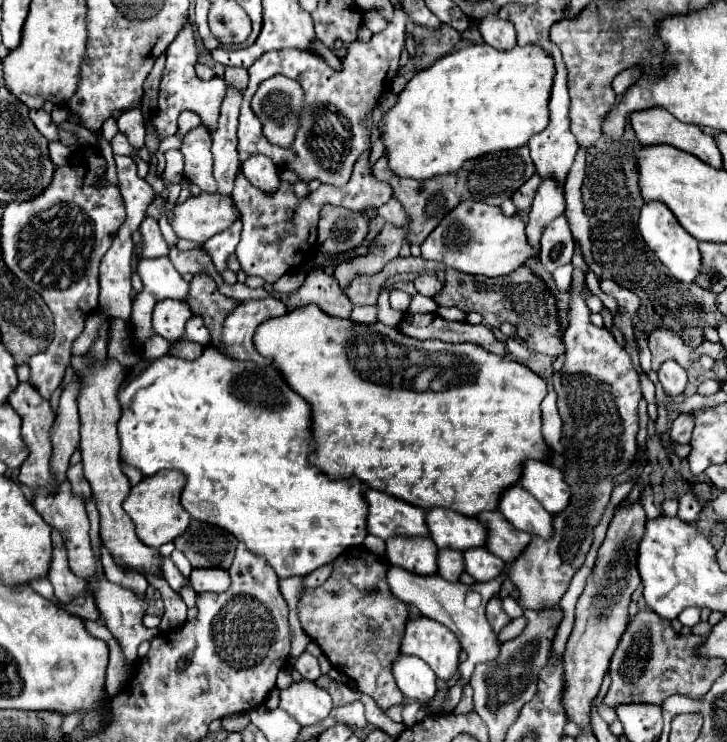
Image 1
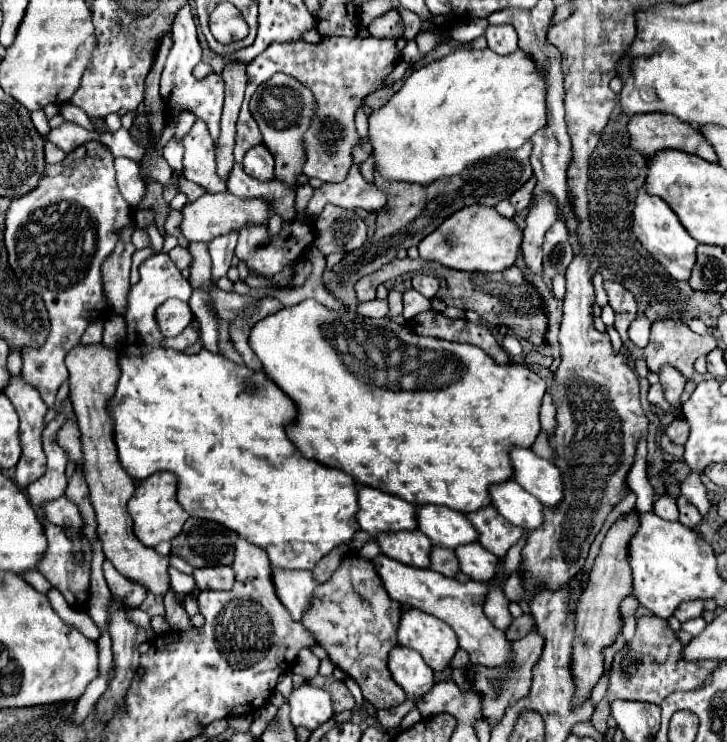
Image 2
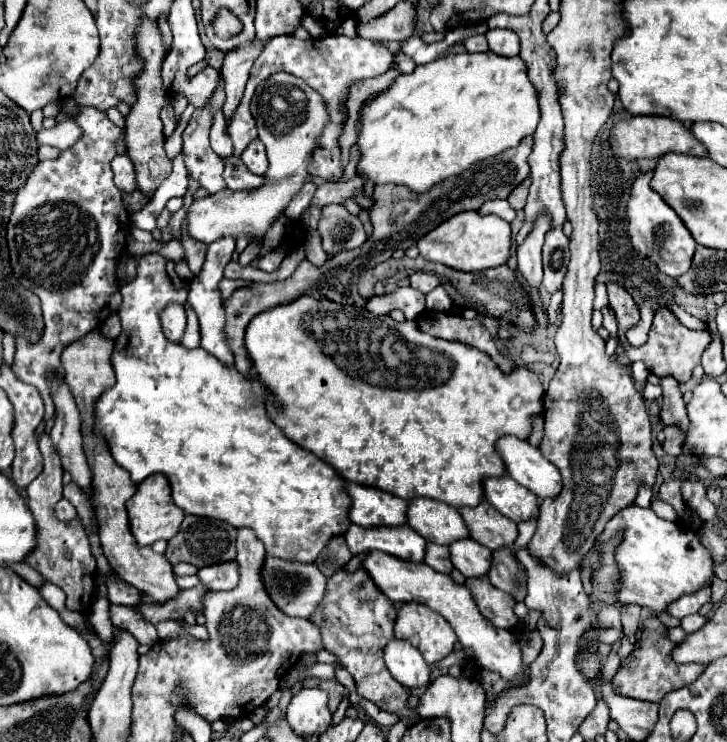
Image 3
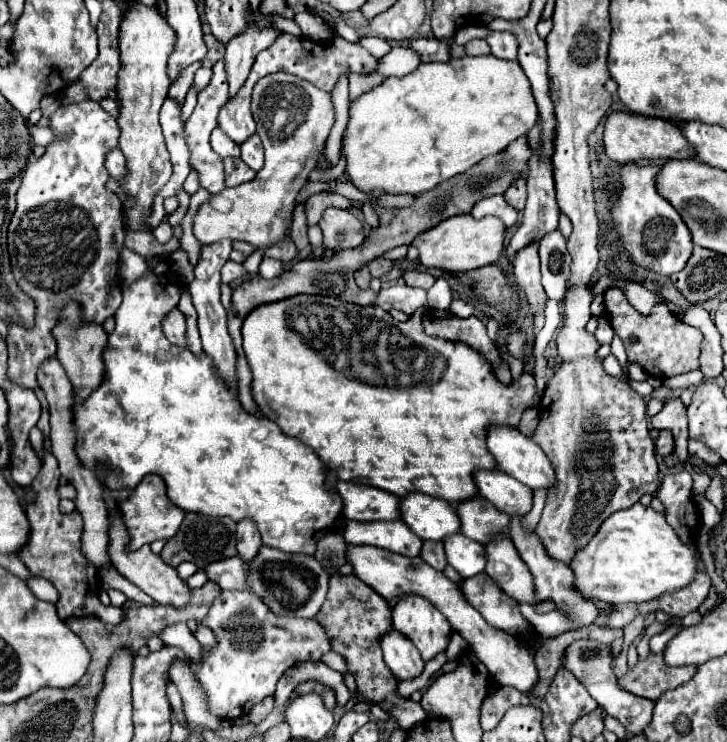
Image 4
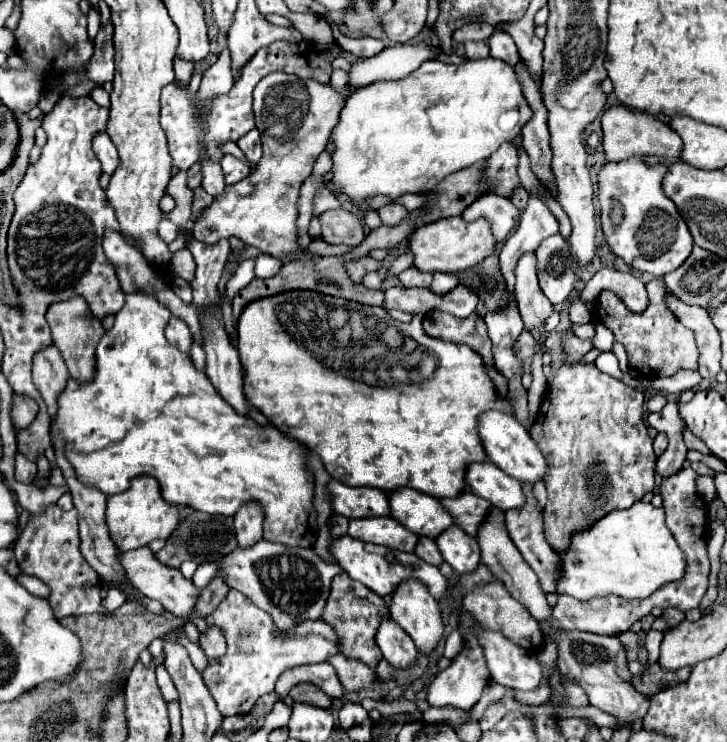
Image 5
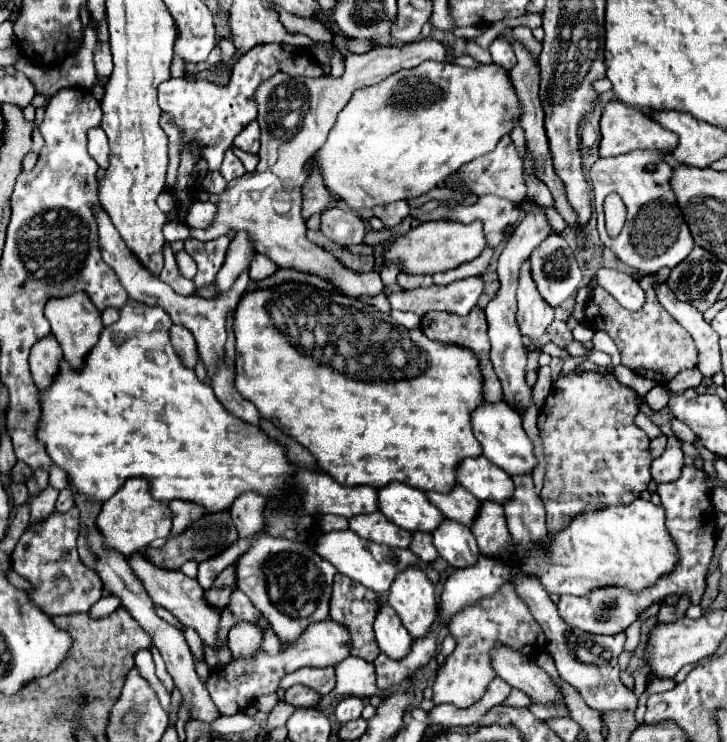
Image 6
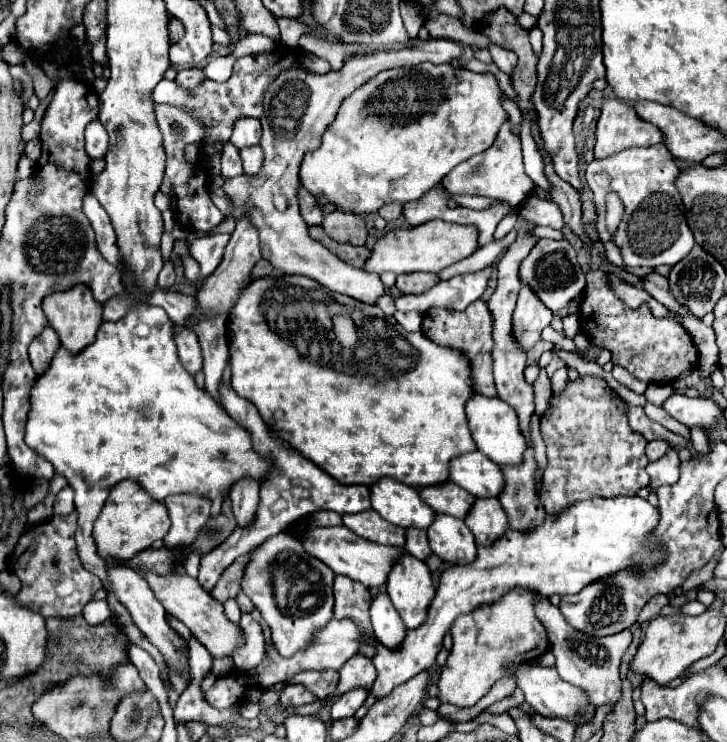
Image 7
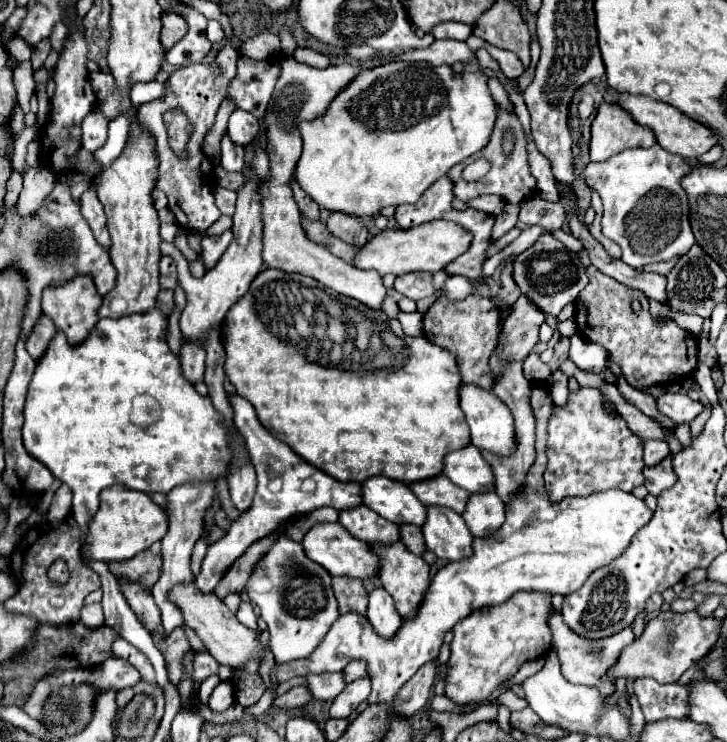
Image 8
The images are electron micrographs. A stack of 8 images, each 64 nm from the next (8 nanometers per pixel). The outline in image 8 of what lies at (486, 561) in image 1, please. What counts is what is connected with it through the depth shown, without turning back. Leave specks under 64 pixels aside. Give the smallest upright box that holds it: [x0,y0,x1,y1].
[422,506,472,562]

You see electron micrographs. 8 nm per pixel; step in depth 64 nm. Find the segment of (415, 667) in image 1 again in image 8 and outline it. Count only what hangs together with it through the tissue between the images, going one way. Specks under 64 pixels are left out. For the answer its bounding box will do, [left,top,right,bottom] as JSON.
[368,588,400,638]

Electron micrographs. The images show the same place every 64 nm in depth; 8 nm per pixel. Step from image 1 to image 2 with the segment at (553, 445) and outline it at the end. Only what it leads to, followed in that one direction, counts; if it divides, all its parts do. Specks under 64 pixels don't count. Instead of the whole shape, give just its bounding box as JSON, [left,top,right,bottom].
[540,392,557,436]

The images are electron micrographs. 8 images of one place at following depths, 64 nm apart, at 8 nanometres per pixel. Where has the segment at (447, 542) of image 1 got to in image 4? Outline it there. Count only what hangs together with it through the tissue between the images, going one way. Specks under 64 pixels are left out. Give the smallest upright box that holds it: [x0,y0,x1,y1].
[400,492,460,540]

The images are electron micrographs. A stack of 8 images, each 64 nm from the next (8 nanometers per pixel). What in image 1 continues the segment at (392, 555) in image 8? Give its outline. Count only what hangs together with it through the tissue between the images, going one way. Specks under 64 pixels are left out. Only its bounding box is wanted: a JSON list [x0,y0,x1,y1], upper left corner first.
[400,616,458,680]

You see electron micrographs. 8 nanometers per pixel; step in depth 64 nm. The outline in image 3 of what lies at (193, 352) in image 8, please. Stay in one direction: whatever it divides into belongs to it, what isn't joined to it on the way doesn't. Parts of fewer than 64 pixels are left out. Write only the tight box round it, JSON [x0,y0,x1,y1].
[162,304,186,344]

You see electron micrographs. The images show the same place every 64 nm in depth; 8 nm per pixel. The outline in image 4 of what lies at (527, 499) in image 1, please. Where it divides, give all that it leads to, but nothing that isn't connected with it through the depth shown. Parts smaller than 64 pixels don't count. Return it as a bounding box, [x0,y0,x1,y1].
[474,470,532,514]

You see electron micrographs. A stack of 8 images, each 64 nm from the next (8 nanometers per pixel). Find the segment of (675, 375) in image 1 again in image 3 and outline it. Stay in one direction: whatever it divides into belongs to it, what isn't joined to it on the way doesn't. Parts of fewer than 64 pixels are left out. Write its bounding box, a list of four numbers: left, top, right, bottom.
[660,376,688,434]

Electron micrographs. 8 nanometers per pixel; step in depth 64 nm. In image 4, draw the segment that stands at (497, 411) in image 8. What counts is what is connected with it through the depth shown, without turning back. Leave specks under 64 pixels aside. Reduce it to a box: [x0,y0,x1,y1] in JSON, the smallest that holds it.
[486,424,554,490]

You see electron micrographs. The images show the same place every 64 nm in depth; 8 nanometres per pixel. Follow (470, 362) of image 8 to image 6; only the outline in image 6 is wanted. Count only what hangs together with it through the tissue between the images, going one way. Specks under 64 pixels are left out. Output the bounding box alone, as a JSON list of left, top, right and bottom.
[420,306,502,402]

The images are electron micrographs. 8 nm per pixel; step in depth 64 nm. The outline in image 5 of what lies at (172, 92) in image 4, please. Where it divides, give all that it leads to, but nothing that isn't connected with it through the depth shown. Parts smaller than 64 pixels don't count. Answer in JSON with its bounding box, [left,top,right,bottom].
[173,57,194,84]

